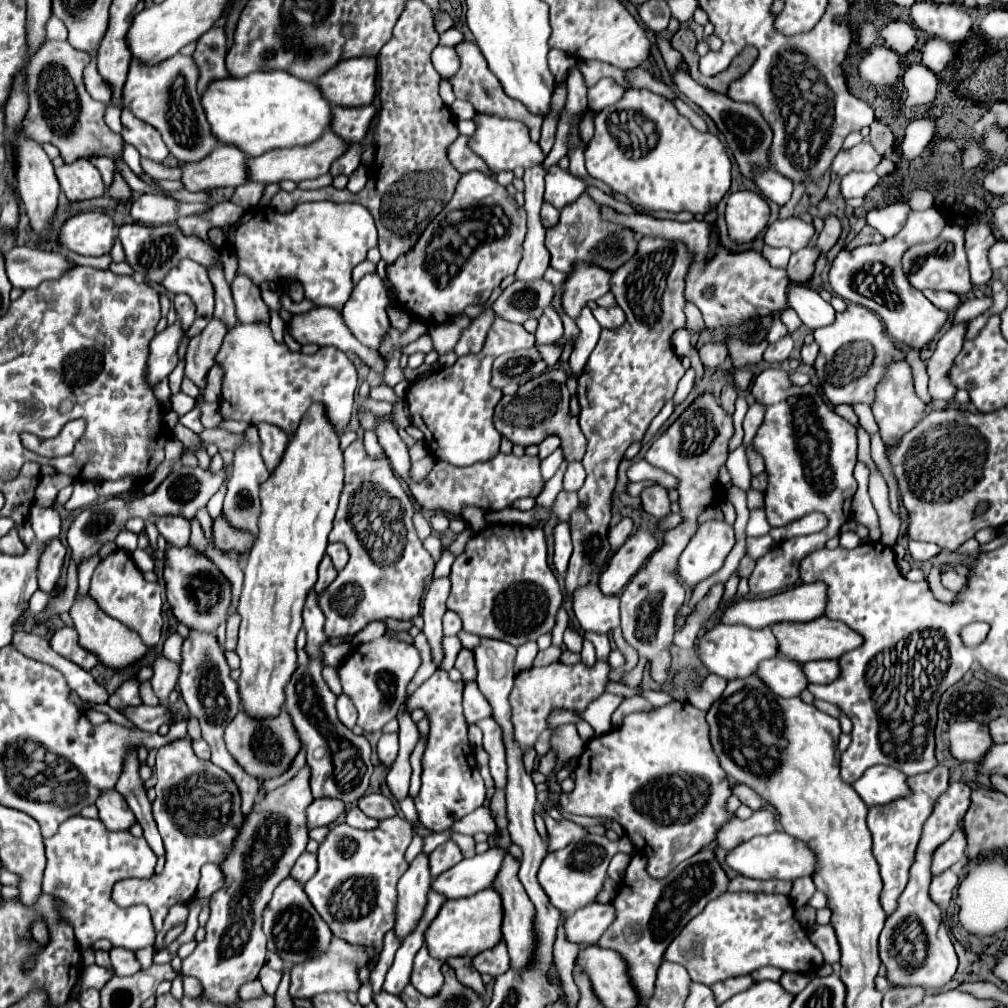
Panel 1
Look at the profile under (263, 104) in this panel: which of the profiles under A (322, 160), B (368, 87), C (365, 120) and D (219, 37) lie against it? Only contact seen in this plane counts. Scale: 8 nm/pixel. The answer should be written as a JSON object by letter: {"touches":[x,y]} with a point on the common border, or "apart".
{"A":{"touches":[292,147]},"B":{"touches":[323,94]},"C":{"touches":[332,116]},"D":{"touches":[214,81]}}

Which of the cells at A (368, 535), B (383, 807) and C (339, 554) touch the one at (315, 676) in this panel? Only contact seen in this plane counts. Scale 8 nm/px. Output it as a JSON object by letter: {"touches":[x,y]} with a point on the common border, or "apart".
{"A":{"touches":[323,615]},"B":{"touches":[361,797]},"C":"apart"}

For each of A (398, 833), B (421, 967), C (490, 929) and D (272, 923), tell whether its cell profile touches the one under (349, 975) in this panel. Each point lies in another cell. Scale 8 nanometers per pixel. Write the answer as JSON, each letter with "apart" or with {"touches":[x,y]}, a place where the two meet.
{"A":{"touches":[356,946]},"B":"apart","C":"apart","D":{"touches":[314,958]}}

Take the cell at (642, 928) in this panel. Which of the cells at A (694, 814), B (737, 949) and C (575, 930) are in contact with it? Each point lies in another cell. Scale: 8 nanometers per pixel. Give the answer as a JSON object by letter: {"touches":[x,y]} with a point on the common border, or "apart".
{"A":{"touches":[669,872]},"B":{"touches":[689,921]},"C":{"touches":[611,924]}}

